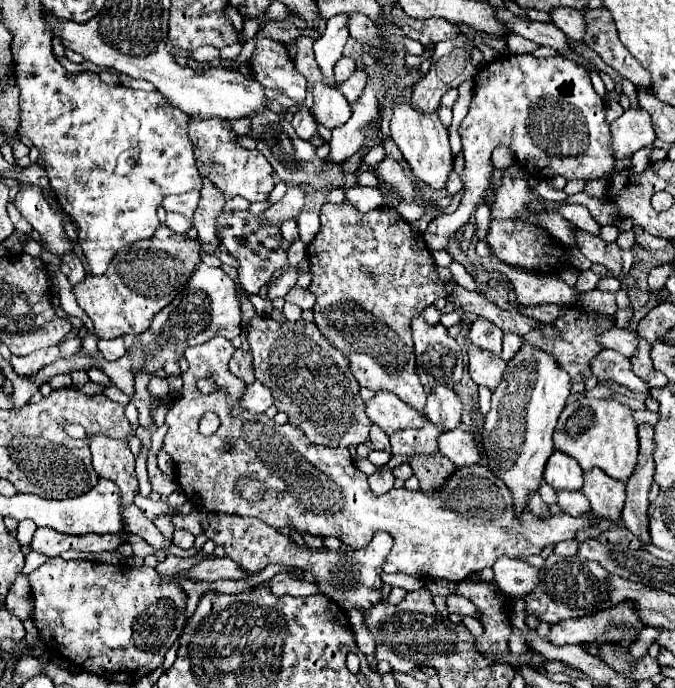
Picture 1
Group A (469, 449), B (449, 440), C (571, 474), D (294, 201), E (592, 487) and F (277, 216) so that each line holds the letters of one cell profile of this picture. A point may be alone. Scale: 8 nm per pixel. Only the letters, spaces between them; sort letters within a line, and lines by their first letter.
A B
C
D F
E

